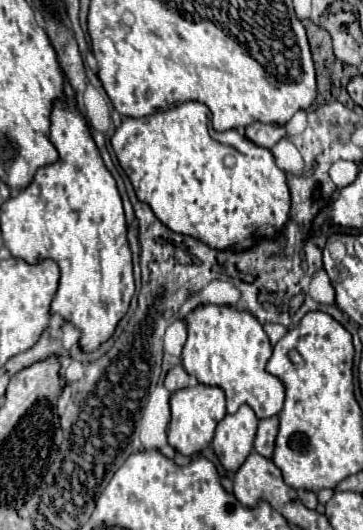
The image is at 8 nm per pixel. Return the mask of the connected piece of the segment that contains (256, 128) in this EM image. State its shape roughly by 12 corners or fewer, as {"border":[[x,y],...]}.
{"border":[[252,123],[244,135],[256,145],[272,147],[286,135],[278,123]]}

